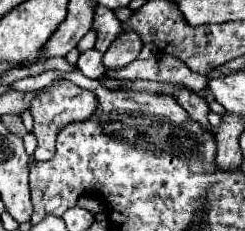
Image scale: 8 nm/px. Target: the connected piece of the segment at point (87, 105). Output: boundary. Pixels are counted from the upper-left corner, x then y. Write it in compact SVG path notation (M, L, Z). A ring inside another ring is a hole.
M56 82L54 86L48 86L44 90L40 90L30 104L30 114L34 118L34 134L38 140L38 148L34 152L36 160L50 160L54 156L54 144L56 144L56 134L60 132L62 126L70 124L70 122L78 122L78 120L86 120L88 116L92 116L94 108L96 108L96 98L92 92L78 88L72 82Z

